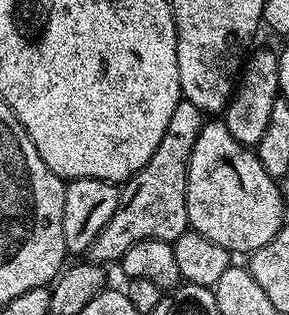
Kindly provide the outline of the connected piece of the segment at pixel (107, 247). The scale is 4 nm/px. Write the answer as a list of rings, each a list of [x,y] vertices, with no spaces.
[[[184,98],[175,106],[171,114],[171,122],[167,122],[167,130],[163,130],[163,138],[151,154],[147,166],[143,166],[130,180],[124,181],[119,192],[119,203],[111,222],[103,226],[99,238],[89,247],[88,259],[92,263],[102,266],[109,266],[109,263],[120,262],[123,254],[135,242],[144,240],[167,240],[175,241],[183,235],[189,228],[187,218],[187,170],[189,169],[189,159],[191,150],[195,150],[195,138],[199,138],[199,130],[204,126],[206,117],[199,110],[199,106],[191,106]]]

